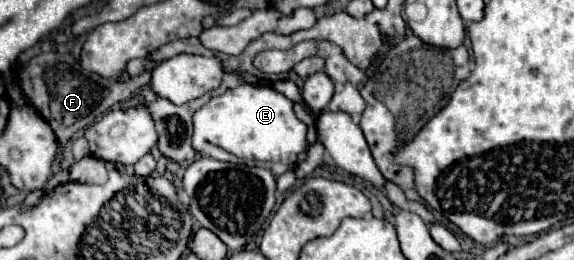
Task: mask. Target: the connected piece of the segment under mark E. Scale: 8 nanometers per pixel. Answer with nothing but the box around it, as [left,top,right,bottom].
[193,83,307,177]

